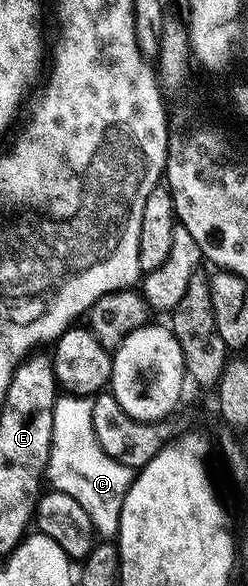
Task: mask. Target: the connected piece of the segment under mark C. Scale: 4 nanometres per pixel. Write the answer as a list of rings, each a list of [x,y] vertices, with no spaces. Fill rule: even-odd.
[[[63,394],[56,399],[51,445],[55,448],[55,456],[49,454],[45,473],[45,476],[55,476],[55,482],[50,487],[53,489],[59,484],[55,491],[77,498],[100,537],[114,537],[119,530],[125,494],[131,489],[133,469],[109,458],[109,454],[101,450],[93,430],[93,410],[88,397]]]

